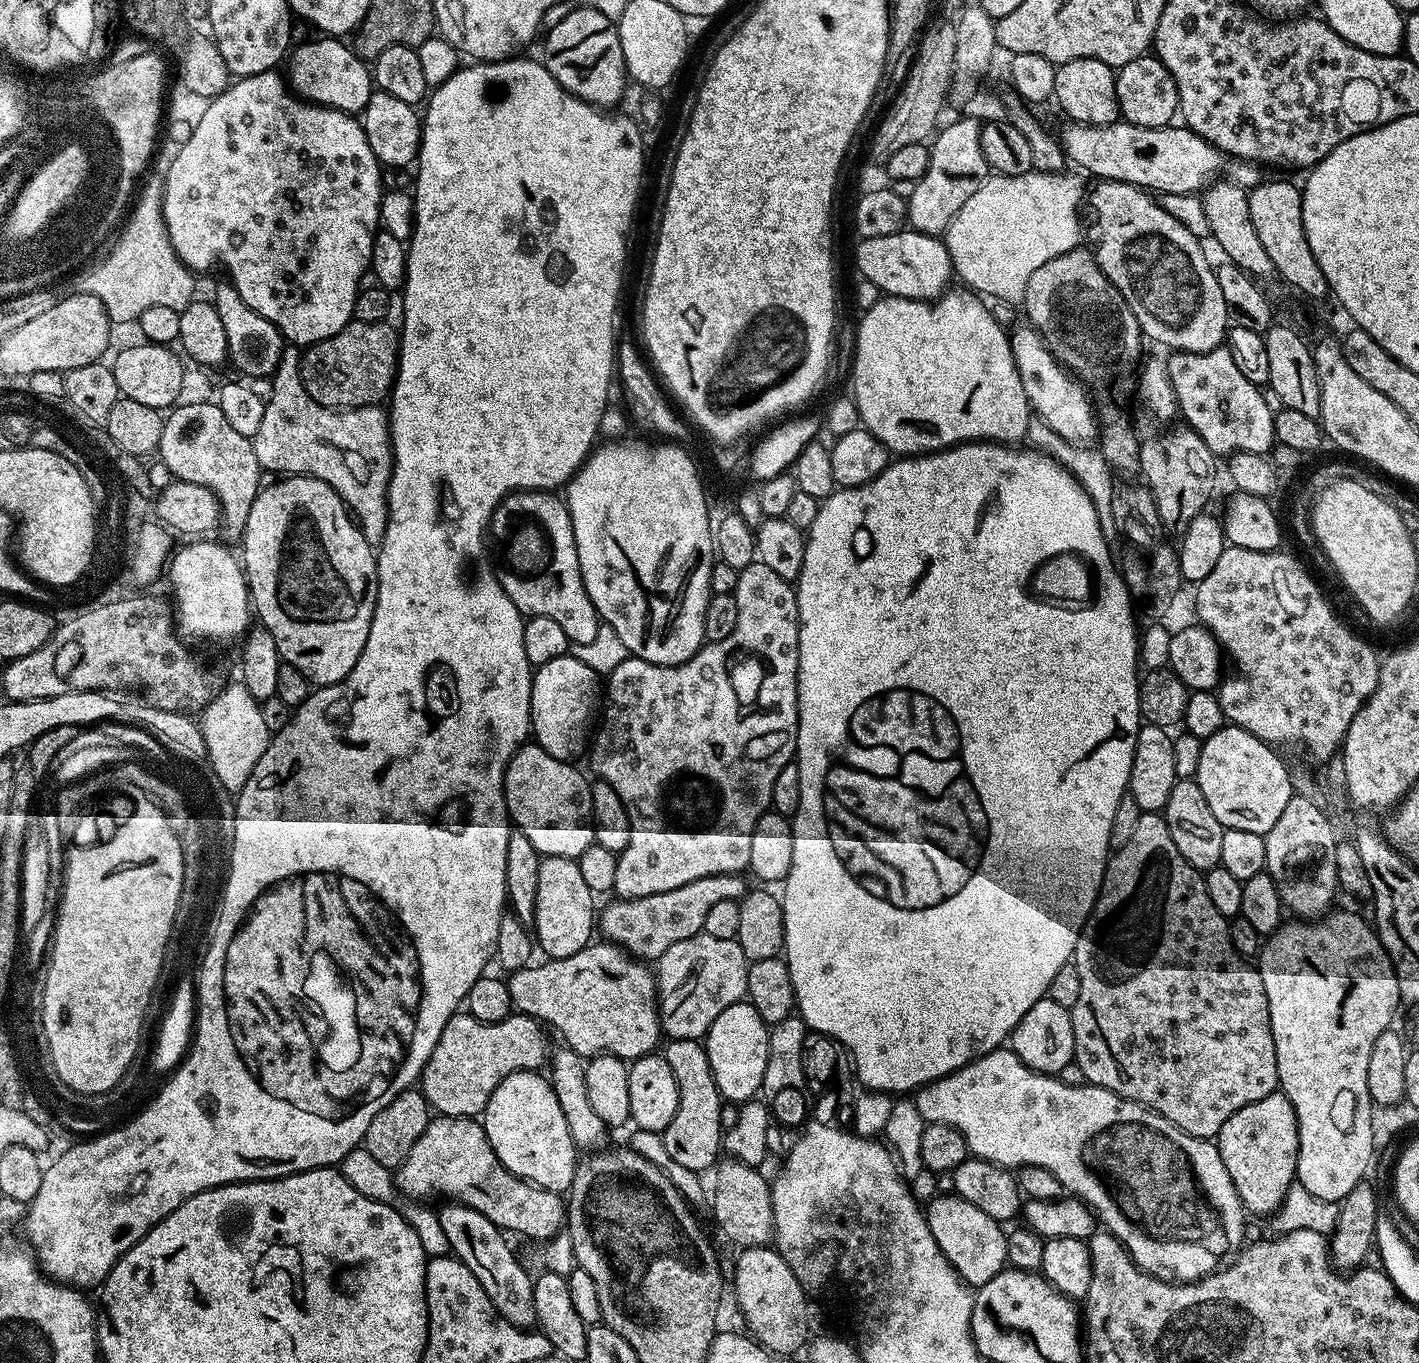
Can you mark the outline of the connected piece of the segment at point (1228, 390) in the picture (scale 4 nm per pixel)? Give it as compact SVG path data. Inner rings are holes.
M1221 346L1209 352L1177 352L1173 351L1172 356L1166 360L1170 385L1177 395L1177 406L1179 415L1183 423L1189 428L1193 428L1210 446L1212 453L1217 458L1227 458L1233 452L1258 452L1268 454L1276 444L1274 434L1274 408L1268 405L1269 397L1263 396L1261 389L1257 385L1246 382L1246 377L1238 371L1238 365L1234 358L1230 358L1230 350L1227 346Z

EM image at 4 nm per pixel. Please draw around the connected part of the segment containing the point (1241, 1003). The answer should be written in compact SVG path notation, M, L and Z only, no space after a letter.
M1141 812L1138 827L1127 840L1126 846L1111 853L1108 867L1104 870L1104 880L1100 883L1100 893L1096 895L1096 904L1088 915L1088 921L1084 923L1074 953L1074 963L1078 966L1078 975L1082 977L1082 994L1078 994L1078 1002L1074 1002L1070 1009L1076 1043L1074 1063L1082 1070L1085 1081L1138 1102L1142 1107L1162 1114L1186 1134L1203 1140L1212 1140L1222 1130L1230 1114L1238 1114L1242 1106L1250 1106L1250 1102L1266 1098L1277 1091L1280 1083L1266 986L1262 986L1259 967L1252 965L1251 968L1248 965L1251 963L1234 950L1228 925L1226 917L1218 914L1214 902L1210 902L1203 875L1190 866L1182 854L1178 854L1178 846L1174 846L1174 838L1170 838L1170 830L1163 815L1158 812Z

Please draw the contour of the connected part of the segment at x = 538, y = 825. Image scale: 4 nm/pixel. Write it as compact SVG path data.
M525 742L512 755L504 775L504 797L511 823L522 835L530 838L541 857L557 856L576 860L595 841L592 829L592 784L576 769L575 763L554 758L536 742Z

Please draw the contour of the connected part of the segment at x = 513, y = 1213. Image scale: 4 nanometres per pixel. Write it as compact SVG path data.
M433 1115L422 1138L414 1142L414 1150L410 1150L408 1157L395 1169L395 1183L401 1197L421 1202L428 1200L428 1184L424 1181L428 1168L436 1172L444 1168L445 1178L452 1180L448 1188L449 1201L470 1206L470 1210L478 1210L478 1214L486 1214L486 1218L490 1218L494 1226L503 1228L505 1233L521 1232L526 1239L536 1240L532 1242L551 1242L561 1235L565 1227L565 1197L530 1184L506 1170L498 1154L494 1154L490 1138L486 1138L486 1130L479 1119Z

